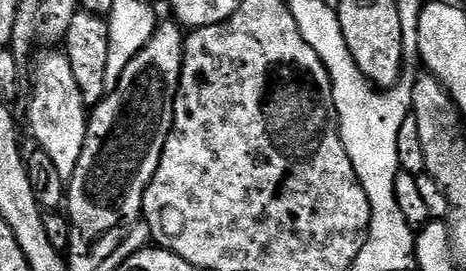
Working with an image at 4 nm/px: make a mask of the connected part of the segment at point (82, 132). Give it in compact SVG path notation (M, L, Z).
M64 51L42 52L45 53L32 61L33 93L29 96L29 109L25 116L29 119L30 134L37 139L36 147L51 157L51 162L67 182L75 174L75 166L79 166L79 154L83 154L89 116L83 94L79 94L79 82L75 82L75 74L71 74L71 62Z

